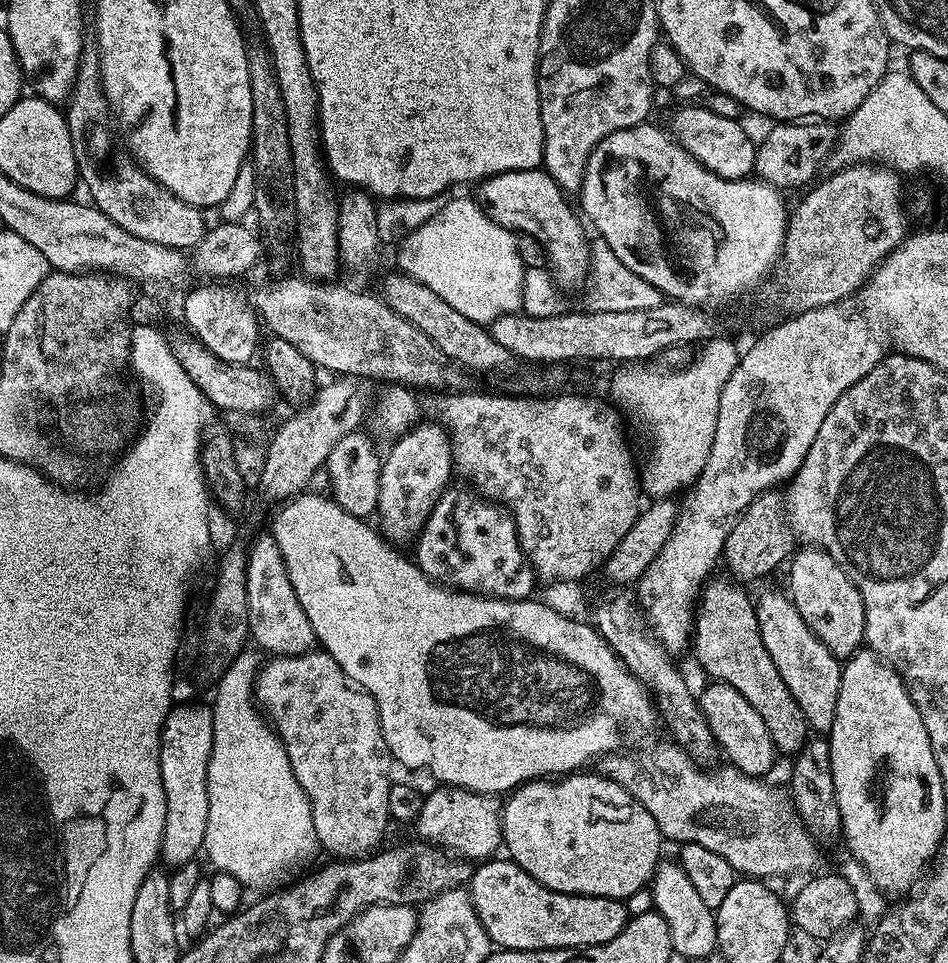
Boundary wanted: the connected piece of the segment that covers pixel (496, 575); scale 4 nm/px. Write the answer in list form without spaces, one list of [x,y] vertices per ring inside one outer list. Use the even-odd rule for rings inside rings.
[[[460,487],[464,488],[445,488],[430,518],[426,518],[423,530],[414,541],[416,564],[433,582],[443,584],[446,588],[455,588],[458,592],[473,592],[475,596],[493,596],[499,600],[529,599],[533,595],[532,587],[538,584],[538,577],[518,542],[512,516],[500,505],[484,499],[471,487]]]

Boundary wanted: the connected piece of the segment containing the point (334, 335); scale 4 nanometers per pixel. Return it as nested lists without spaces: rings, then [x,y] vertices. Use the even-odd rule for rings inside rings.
[[[288,278],[279,279],[282,281],[280,281],[278,284],[274,285],[273,288],[260,288],[257,290],[256,300],[254,299],[254,311],[257,315],[257,317],[259,317],[259,319],[262,321],[263,327],[265,329],[267,329],[267,331],[269,328],[269,330],[270,330],[269,333],[271,333],[272,336],[277,336],[278,338],[282,338],[286,342],[290,342],[291,345],[293,345],[295,347],[295,349],[302,350],[302,354],[306,354],[306,358],[310,358],[310,362],[312,364],[315,364],[317,369],[324,371],[324,368],[325,368],[326,371],[332,372],[332,373],[328,373],[328,374],[339,374],[340,376],[350,376],[353,378],[361,378],[360,376],[369,376],[369,378],[372,380],[384,380],[384,381],[380,381],[380,382],[391,382],[394,384],[402,384],[405,386],[411,386],[413,389],[416,389],[416,390],[421,390],[420,388],[444,388],[444,389],[440,389],[440,390],[460,390],[460,389],[463,389],[465,387],[465,384],[464,384],[465,373],[463,371],[461,371],[461,369],[458,367],[458,365],[456,363],[454,363],[454,361],[452,361],[451,358],[449,358],[446,354],[442,354],[442,350],[440,349],[440,347],[438,347],[438,345],[436,343],[434,343],[433,340],[431,340],[431,338],[429,338],[429,336],[427,336],[426,334],[422,334],[422,330],[418,330],[418,326],[414,326],[406,318],[402,318],[394,310],[390,310],[390,306],[388,305],[388,303],[386,303],[386,301],[384,301],[384,299],[381,298],[379,295],[371,296],[371,294],[368,292],[355,292],[354,289],[347,288],[346,285],[340,284],[341,282],[321,282],[318,280],[310,280],[307,278],[299,278],[300,280],[284,280],[284,279],[288,279]]]

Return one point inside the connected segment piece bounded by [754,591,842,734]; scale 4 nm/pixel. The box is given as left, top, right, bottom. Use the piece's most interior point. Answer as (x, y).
(812, 674)

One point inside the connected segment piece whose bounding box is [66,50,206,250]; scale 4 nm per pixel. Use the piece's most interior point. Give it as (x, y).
(128, 195)

